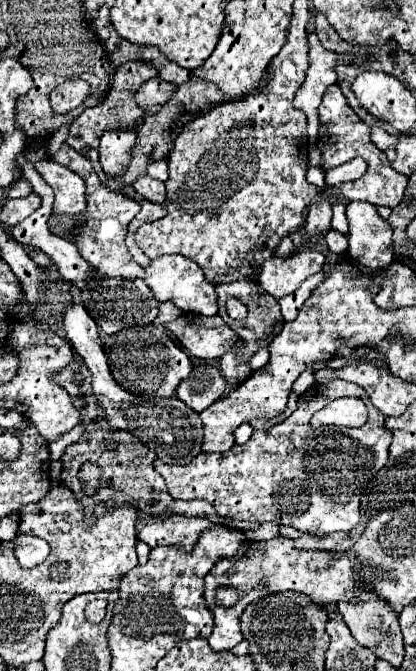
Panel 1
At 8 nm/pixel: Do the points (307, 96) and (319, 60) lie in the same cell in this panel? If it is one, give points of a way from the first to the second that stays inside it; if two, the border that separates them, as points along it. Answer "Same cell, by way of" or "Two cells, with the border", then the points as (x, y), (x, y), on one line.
Same cell, by way of (312, 78)

